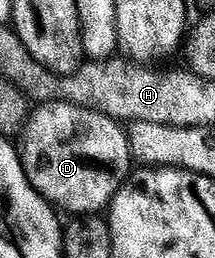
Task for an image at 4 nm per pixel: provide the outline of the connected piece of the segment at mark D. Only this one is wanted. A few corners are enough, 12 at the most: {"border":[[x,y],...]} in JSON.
{"border":[[34,106],[25,178],[54,208],[104,212],[131,174],[118,120]]}

